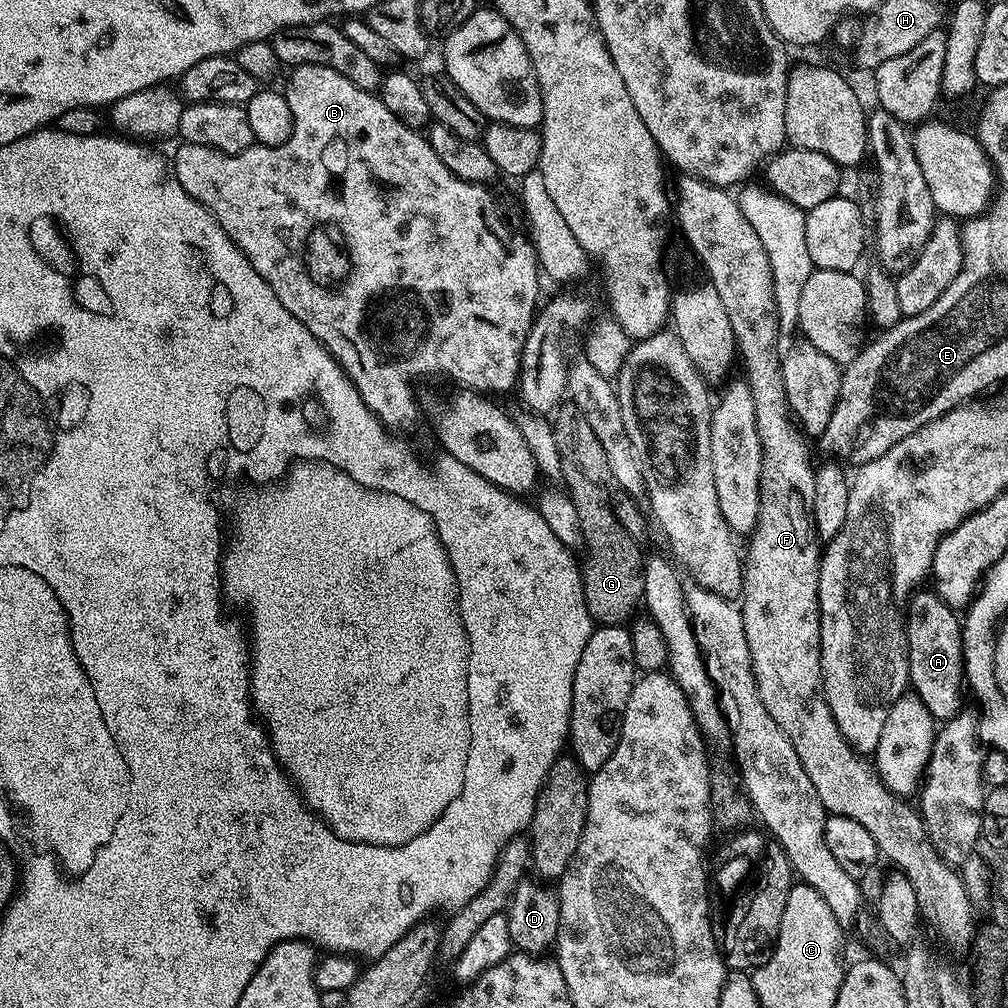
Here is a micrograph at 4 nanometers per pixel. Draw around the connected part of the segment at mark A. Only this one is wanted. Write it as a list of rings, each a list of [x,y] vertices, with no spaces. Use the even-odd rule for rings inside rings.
[[[934,590],[911,593],[906,604],[904,633],[908,643],[908,682],[915,699],[921,700],[937,722],[952,719],[961,711],[960,687],[966,684],[964,674],[964,638],[962,620]]]

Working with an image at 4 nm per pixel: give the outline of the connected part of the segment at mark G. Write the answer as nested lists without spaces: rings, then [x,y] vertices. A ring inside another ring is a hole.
[[[564,402],[555,409],[554,417],[556,421],[552,424],[552,440],[556,443],[556,456],[558,467],[564,475],[563,485],[570,495],[574,506],[578,510],[578,522],[580,529],[584,532],[584,544],[586,549],[592,554],[588,565],[585,563],[582,568],[584,578],[584,597],[588,603],[588,612],[591,613],[593,621],[597,625],[606,624],[623,625],[624,619],[632,612],[635,604],[641,603],[644,595],[644,578],[642,569],[644,566],[645,553],[640,552],[636,545],[636,540],[620,525],[620,520],[616,517],[616,512],[612,509],[612,496],[608,493],[609,486],[613,483],[610,472],[610,465],[606,460],[606,453],[602,450],[602,445],[598,442],[597,435],[592,427],[586,422],[585,415],[578,406],[571,402]]]

